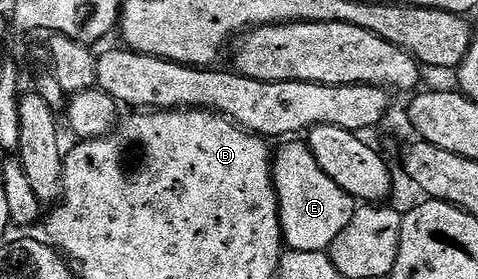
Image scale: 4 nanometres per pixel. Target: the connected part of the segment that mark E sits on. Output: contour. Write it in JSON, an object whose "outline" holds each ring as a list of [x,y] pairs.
{"outline":[[[285,142],[273,156],[273,185],[277,191],[281,235],[284,243],[295,252],[325,252],[339,238],[339,230],[351,222],[357,212],[358,201],[347,194],[319,166],[308,143]]]}

